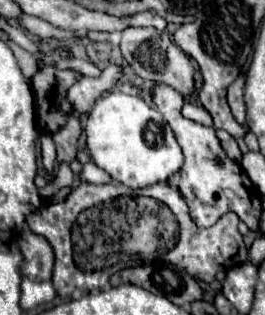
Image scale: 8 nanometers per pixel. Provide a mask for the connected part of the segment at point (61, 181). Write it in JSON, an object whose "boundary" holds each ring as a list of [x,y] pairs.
{"boundary":[[[60,164],[56,176],[44,188],[40,188],[40,196],[52,198],[60,188],[66,188],[66,186],[72,186],[72,170],[68,164]]]}

